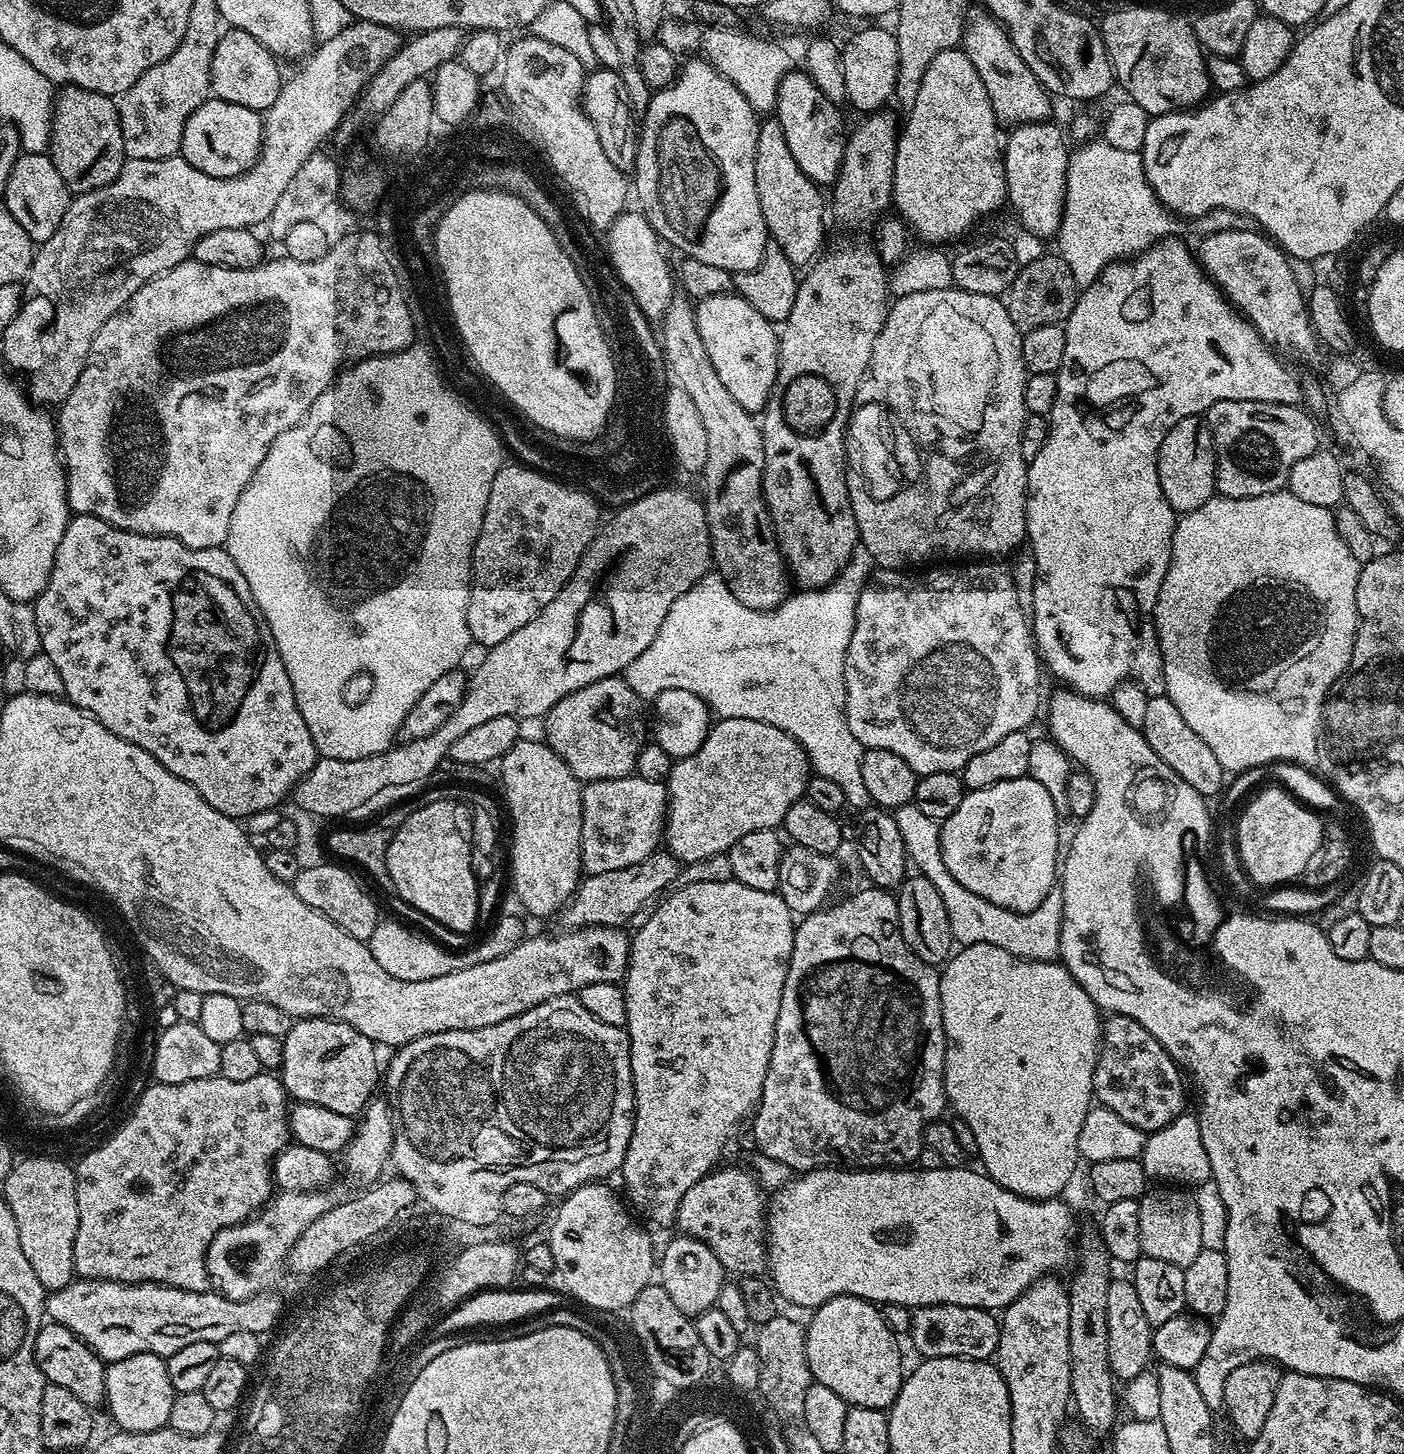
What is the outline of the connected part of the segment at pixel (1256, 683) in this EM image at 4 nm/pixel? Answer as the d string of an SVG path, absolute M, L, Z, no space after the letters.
M1287 490L1262 494L1258 498L1230 498L1217 494L1198 506L1198 510L1183 513L1177 519L1176 529L1170 539L1172 557L1166 578L1162 578L1162 586L1158 590L1155 615L1160 655L1164 663L1162 688L1170 702L1178 706L1183 720L1190 725L1190 730L1194 730L1194 734L1198 734L1198 738L1202 738L1206 746L1210 746L1225 773L1242 773L1248 768L1272 766L1279 761L1315 765L1324 699L1333 684L1348 671L1358 622L1356 591L1360 564L1350 554L1350 546L1346 546L1346 542L1342 542L1338 534L1333 509L1302 502L1302 498L1294 498L1294 494Z

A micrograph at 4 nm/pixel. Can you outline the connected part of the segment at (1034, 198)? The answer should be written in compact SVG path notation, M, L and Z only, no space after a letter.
M1039 120L1033 124L1017 124L1009 131L1012 132L1009 136L1007 133L1006 143L1002 148L1007 203L1010 208L1012 204L1013 210L1016 211L1016 216L1020 219L1019 227L1041 238L1052 238L1059 232L1066 198L1066 170L1070 148L1064 145L1064 136L1060 133L1059 126L1052 123Z

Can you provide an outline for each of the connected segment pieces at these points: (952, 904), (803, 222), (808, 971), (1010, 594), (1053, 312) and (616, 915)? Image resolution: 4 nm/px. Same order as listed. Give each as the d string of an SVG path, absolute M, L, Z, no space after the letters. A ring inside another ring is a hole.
M915 803L895 809L894 815L898 822L898 830L902 830L904 845L914 868L916 864L915 871L930 878L930 882L934 882L934 887L938 889L938 894L942 894L946 918L950 918L952 939L957 945L998 946L1006 950L1006 954L1014 954L1023 960L1055 961L1059 957L1062 930L1062 894L1059 890L1046 894L1042 906L1029 912L1011 912L1002 906L994 906L994 902L986 902L986 898L978 898L978 894L954 882L954 874L946 870L946 862L942 862L940 824L937 820L926 818L926 814L922 814L922 810L918 810Z
M768 119L760 125L758 146L755 150L755 188L758 190L759 205L762 206L771 243L776 244L782 254L790 258L792 264L808 266L813 263L814 258L821 255L825 247L826 200L825 197L824 200L822 198L823 191L819 185L806 178L794 162L794 154L790 153L779 121Z
M867 886L861 892L856 892L853 896L845 898L841 904L825 906L819 912L811 912L809 916L803 917L802 923L799 925L798 932L803 939L798 938L792 947L792 961L788 963L788 981L782 986L782 1002L778 1010L778 1024L774 1030L774 1046L770 1054L770 1066L766 1074L766 1082L764 1089L760 1095L760 1102L754 1109L752 1120L752 1140L756 1143L755 1151L759 1155L766 1158L775 1158L778 1162L786 1162L786 1166L793 1173L813 1172L816 1168L825 1166L851 1166L857 1168L902 1168L912 1166L920 1159L920 1150L925 1147L924 1132L928 1129L929 1124L941 1119L946 1112L946 1101L944 1098L944 1055L946 1054L946 1046L948 1040L944 1036L944 1023L942 1022L942 1010L940 1009L940 972L935 967L929 966L926 962L922 962L922 958L918 958L910 950L910 946L902 938L900 933L900 919L898 918L898 902L896 896L887 888L878 888L875 886Z
M968 562L968 563L965 563L965 564L968 564L968 565L966 565L966 566L965 566L965 568L948 568L948 567L952 567L952 566L936 566L936 567L933 567L933 568L932 568L932 569L931 569L931 570L924 570L924 571L921 571L921 572L924 572L924 573L922 573L922 574L921 574L921 576L908 576L908 575L912 575L912 574L905 574L905 573L904 573L904 572L903 572L903 571L900 571L900 570L880 570L880 571L877 571L877 572L876 572L876 573L875 573L875 575L873 575L873 576L872 576L872 577L871 577L871 580L870 580L870 582L869 582L869 583L867 583L867 584L865 584L865 585L864 585L864 589L863 589L863 590L862 590L862 594L861 594L861 595L860 595L860 597L859 597L859 598L858 598L858 610L857 610L857 611L856 611L856 621L855 621L855 622L854 622L854 634L853 634L853 635L852 635L852 637L851 637L851 638L850 638L850 646L849 646L849 647L848 647L848 649L847 649L847 650L846 650L846 666L845 666L845 667L844 667L844 681L845 681L845 682L846 682L846 718L847 718L847 719L848 719L848 721L849 721L849 722L850 722L850 731L851 731L851 732L853 732L853 733L854 733L854 738L858 738L858 742L859 742L859 743L860 743L860 745L862 745L862 747L863 747L863 748L865 748L865 749L866 749L866 748L877 748L877 749L878 749L878 750L891 750L891 751L892 751L892 753L894 753L894 754L898 754L898 758L903 758L903 760L904 760L904 761L905 761L905 762L906 762L906 766L910 766L910 770L914 770L914 771L915 771L915 772L916 772L916 774L917 774L917 777L922 777L922 776L925 776L925 775L926 775L926 774L934 774L934 773L935 773L935 772L954 772L954 773L959 773L959 772L960 772L960 771L961 771L961 770L962 770L962 769L963 769L963 768L964 768L964 767L965 767L965 766L966 766L966 762L970 762L970 758L974 758L974 754L982 754L982 750L990 750L990 746L994 746L994 742L999 742L999 740L1001 740L1001 739L1002 739L1002 738L1006 738L1006 734L1014 734L1014 733L1015 733L1015 732L1023 732L1023 731L1025 731L1025 729L1027 729L1027 728L1028 728L1028 727L1029 727L1029 726L1028 726L1028 725L1027 725L1027 724L1028 724L1028 723L1030 723L1030 722L1031 722L1031 720L1032 720L1032 719L1034 719L1034 718L1035 718L1035 716L1036 716L1036 711L1038 711L1038 710L1039 710L1039 708L1040 708L1040 711L1041 711L1041 708L1042 708L1042 700L1041 700L1041 704L1040 704L1040 672L1041 672L1041 673L1042 673L1042 661L1041 661L1041 658L1040 658L1040 653L1039 653L1039 651L1038 651L1038 649L1037 649L1037 646L1036 646L1036 642L1035 642L1035 639L1034 639L1034 637L1033 637L1033 635L1032 635L1032 626L1031 626L1031 623L1030 623L1030 616L1029 616L1029 613L1028 613L1028 612L1027 612L1027 611L1026 611L1026 608L1025 608L1025 605L1024 605L1024 608L1023 608L1023 606L1022 606L1022 605L1020 605L1020 592L1019 592L1019 590L1018 590L1018 589L1016 589L1016 580L1015 580L1015 578L1014 578L1014 577L1012 577L1012 576L1011 576L1011 574L1010 574L1010 573L1008 573L1008 572L1007 572L1007 570L1006 570L1006 569L1004 569L1004 568L1003 568L1003 566L1002 566L1002 565L1000 565L1000 564L1003 564L1003 563L1000 563L1000 562Z
M1043 254L1036 261L1023 265L1017 272L1014 282L1010 282L1002 299L1010 322L1014 322L1020 333L1038 330L1038 326L1063 325L1074 310L1078 289L1070 266L1058 254Z
M657 850L652 853L650 858L644 859L634 866L622 867L620 870L610 870L603 874L587 875L576 889L575 895L565 905L560 918L567 923L567 927L588 927L590 925L606 925L608 927L623 927L627 925L633 914L641 911L648 900L656 894L661 895L666 889L669 889L679 879L681 864L675 856L666 850Z

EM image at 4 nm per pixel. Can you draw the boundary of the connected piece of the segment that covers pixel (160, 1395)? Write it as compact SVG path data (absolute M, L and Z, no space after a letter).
M138 1353L105 1367L104 1399L121 1433L153 1432L168 1427L170 1406L175 1397L165 1357L155 1356L154 1353Z

